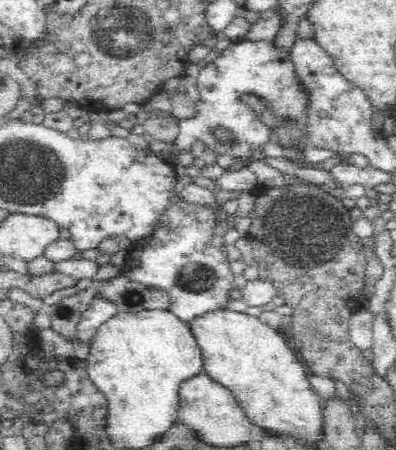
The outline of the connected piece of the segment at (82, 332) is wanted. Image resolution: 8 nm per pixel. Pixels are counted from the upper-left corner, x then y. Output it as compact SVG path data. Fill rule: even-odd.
M97 295L94 297L90 308L85 313L82 313L75 338L89 345L90 340L96 335L97 330L108 319L114 317L116 313L116 308L112 304L108 304L107 299L102 299Z

